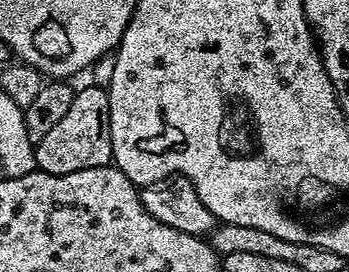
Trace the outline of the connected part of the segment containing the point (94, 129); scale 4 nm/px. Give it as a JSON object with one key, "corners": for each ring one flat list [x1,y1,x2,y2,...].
{"corners":[[105,86,78,87,68,113,36,144,34,162,37,170,53,175,80,173,80,169,105,167,113,160,110,136,110,93]]}

